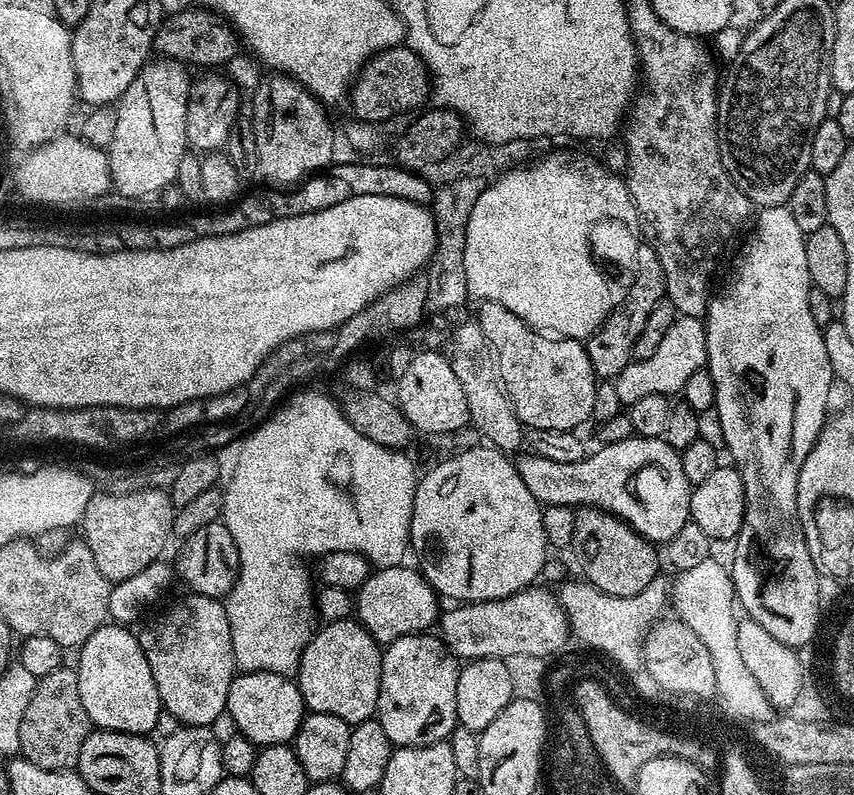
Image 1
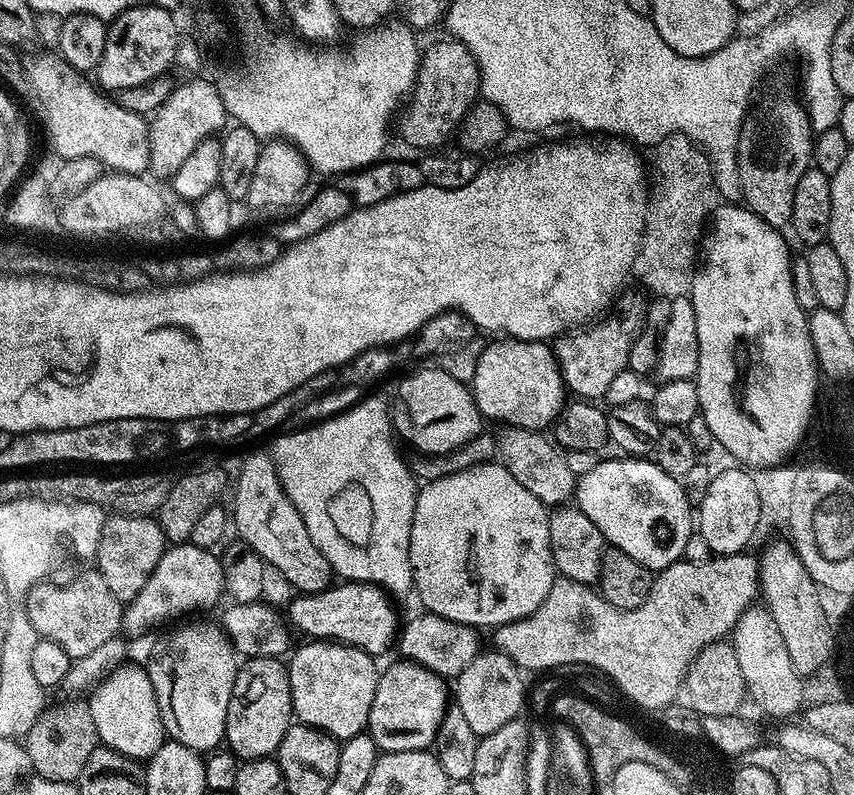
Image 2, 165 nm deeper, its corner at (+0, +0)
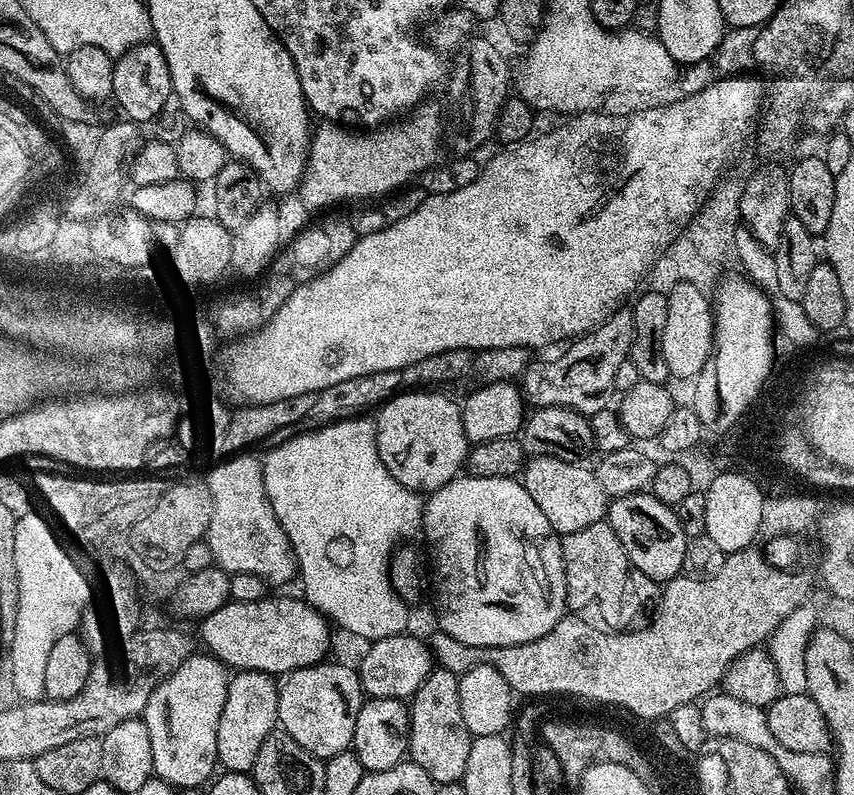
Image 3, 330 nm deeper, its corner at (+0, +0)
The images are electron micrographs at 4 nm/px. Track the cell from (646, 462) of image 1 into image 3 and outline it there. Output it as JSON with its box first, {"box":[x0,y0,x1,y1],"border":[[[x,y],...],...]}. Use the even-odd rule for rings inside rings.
{"box":[606,490,689,582],"border":[[[645,490],[629,496],[615,497],[609,503],[606,523],[614,530],[614,534],[618,534],[618,542],[622,542],[622,550],[626,550],[629,565],[635,571],[646,574],[646,578],[657,582],[667,582],[676,579],[685,571],[684,559],[689,537],[685,536],[678,522],[675,507],[658,502],[658,498],[654,498],[651,491]]]}

